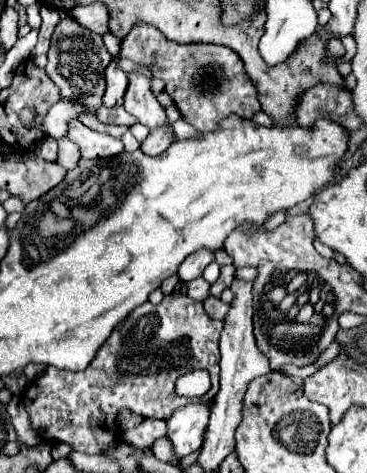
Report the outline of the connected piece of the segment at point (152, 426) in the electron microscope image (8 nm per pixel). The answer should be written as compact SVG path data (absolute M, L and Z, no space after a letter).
M145 419L139 427L125 431L125 441L139 447L139 449L151 449L153 443L161 437L165 437L167 425L161 419Z

